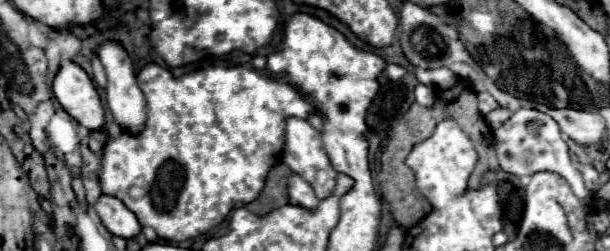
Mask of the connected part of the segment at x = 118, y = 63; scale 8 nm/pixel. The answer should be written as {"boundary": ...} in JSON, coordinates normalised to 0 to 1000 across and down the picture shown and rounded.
{"boundary":[[[172,167],[162,191],[162,231],[175,287],[175,414],[189,486],[202,526],[231,526],[231,510],[238,510],[238,382],[225,343],[218,255],[208,207],[192,167]]]}

